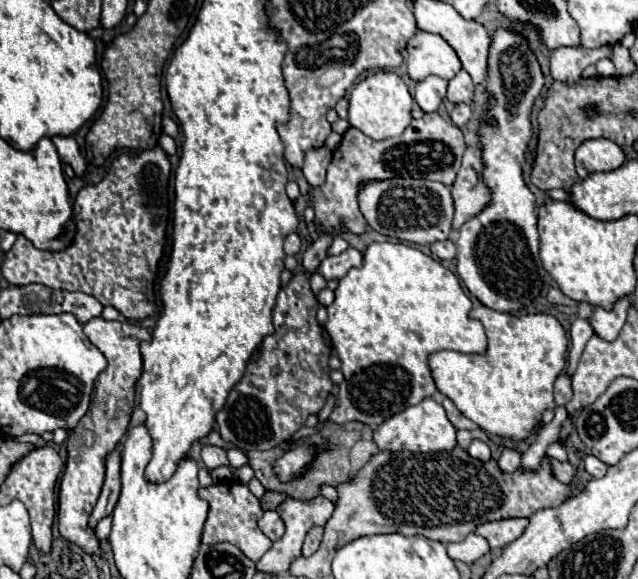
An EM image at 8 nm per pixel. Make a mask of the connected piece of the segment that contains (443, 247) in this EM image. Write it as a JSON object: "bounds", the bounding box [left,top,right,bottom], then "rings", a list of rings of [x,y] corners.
{"bounds":[429,240,455,260],"rings":[[[451,240],[433,242],[429,248],[431,248],[431,254],[441,258],[441,260],[453,260],[455,258],[455,244]]]}

